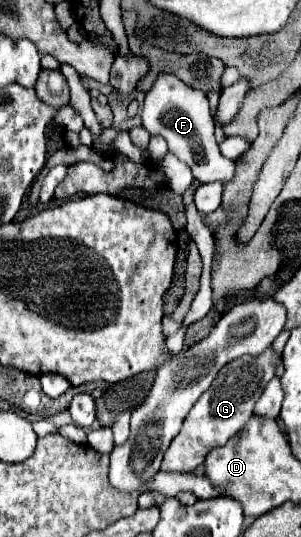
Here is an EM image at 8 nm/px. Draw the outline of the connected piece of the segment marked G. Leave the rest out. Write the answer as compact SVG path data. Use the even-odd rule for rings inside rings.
M268 348L266 352L262 352L256 358L244 356L240 360L240 364L238 364L238 360L230 360L218 372L216 380L212 382L212 388L208 388L198 398L198 402L186 416L180 432L174 436L174 440L170 442L170 446L164 454L162 470L194 470L196 466L200 466L204 462L206 454L212 448L224 446L228 442L228 438L238 434L244 428L244 424L250 420L254 404L258 402L266 384L274 378L276 362L278 362L276 352L272 348ZM254 366L256 366L256 370L254 370ZM238 368L240 368L240 372L238 372Z

